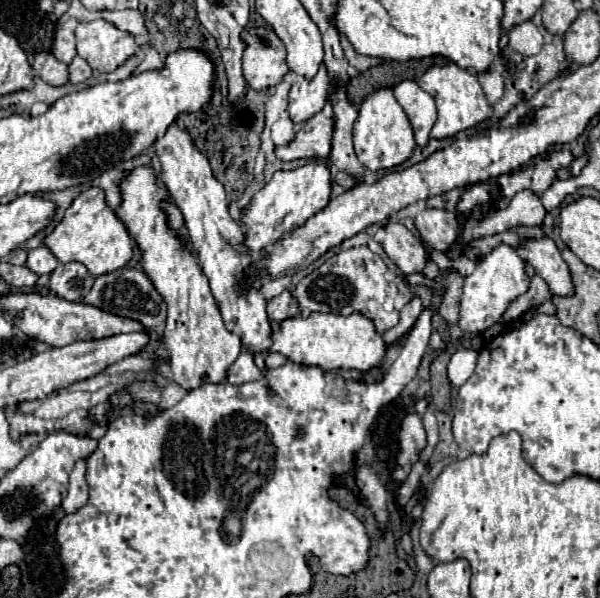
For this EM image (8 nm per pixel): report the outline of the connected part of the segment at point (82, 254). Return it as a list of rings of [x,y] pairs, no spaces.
[[[102,188],[84,190],[72,204],[66,208],[64,218],[54,226],[54,230],[44,238],[44,244],[60,262],[82,262],[92,272],[92,276],[114,272],[128,264],[132,258],[134,240],[128,234],[124,222],[116,216],[116,212],[106,204],[106,196]]]

